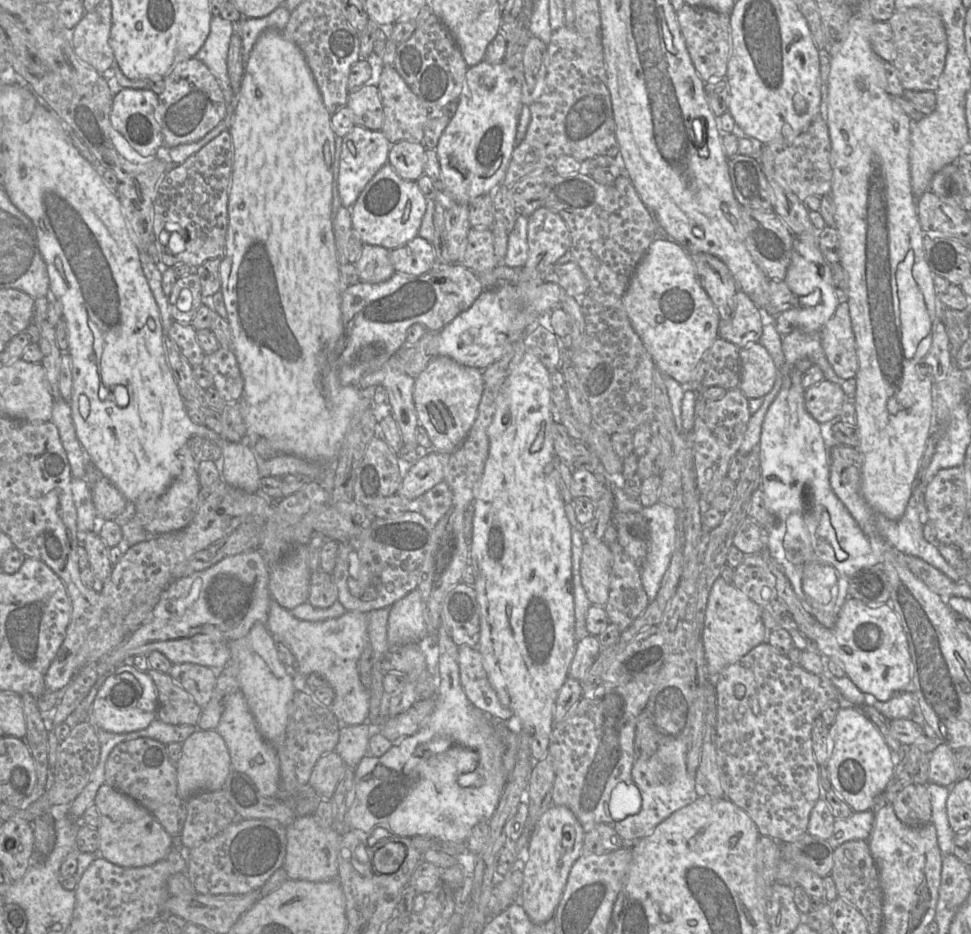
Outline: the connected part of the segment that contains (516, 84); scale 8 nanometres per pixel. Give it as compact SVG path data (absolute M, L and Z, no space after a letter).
M486 59L468 67L456 112L450 118L435 148L445 192L451 199L462 204L469 204L480 195L491 194L492 196L494 190L501 184L516 147L517 125L524 104L522 87L523 73L521 67L512 68L504 61L490 63Z

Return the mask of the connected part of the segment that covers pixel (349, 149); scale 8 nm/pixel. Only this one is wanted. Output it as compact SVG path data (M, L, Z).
M355 125L342 137L338 171L338 193L341 204L351 208L366 184L388 163L391 143L381 130L371 130Z

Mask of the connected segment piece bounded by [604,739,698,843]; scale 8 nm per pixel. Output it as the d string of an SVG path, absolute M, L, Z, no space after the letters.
M676 739L676 740L672 740L668 743L662 743L661 745L659 745L657 750L655 751L655 753L652 756L650 756L649 758L636 759L634 762L634 765L632 767L632 770L631 770L631 778L632 778L633 783L636 785L636 787L638 788L638 790L640 792L641 808L640 808L639 812L637 812L636 814L634 814L634 815L630 814L628 816L625 816L624 818L621 817L617 821L613 821L606 811L607 817L606 817L606 820L604 820L605 821L604 824L611 826L626 843L636 843L639 840L651 835L654 832L654 830L656 829L656 827L661 822L663 822L665 819L667 819L671 814L673 814L675 811L694 802L698 798L698 795L695 790L695 775L690 775L688 773L687 764L686 764L686 755L687 755L686 743L683 740Z

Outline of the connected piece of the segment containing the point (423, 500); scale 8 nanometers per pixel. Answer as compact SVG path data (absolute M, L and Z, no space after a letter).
M441 482L410 502L410 510L421 513L436 524L450 509L453 493L446 482Z

